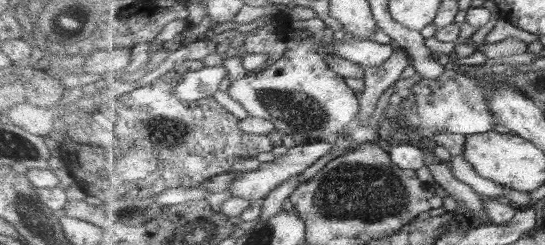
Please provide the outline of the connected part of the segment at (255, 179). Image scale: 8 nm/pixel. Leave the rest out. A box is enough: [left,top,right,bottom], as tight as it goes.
[226,141,334,204]

